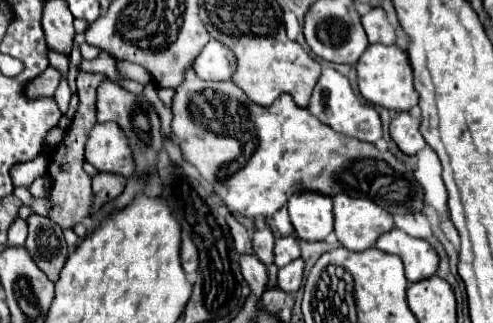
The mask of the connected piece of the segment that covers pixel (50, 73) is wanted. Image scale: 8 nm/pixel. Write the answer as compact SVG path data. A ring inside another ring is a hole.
M47 68L43 74L39 74L37 78L31 80L31 84L27 86L27 96L29 98L53 98L57 86L59 86L61 74L55 68Z

